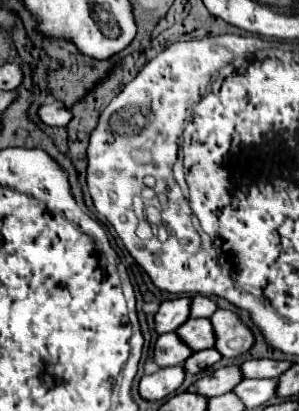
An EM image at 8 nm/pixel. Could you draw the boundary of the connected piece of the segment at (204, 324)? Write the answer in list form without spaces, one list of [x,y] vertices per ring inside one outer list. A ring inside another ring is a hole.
[[[188,319],[176,333],[192,351],[214,347],[214,329],[210,319]]]

